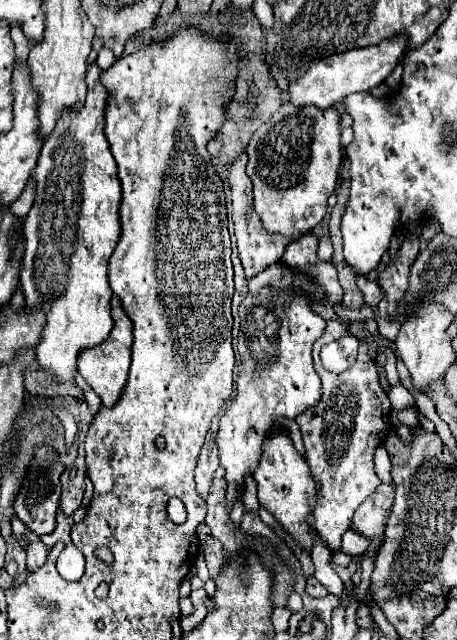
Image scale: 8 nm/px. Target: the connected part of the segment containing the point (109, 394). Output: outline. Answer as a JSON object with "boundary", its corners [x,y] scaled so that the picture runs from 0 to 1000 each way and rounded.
{"boundary":[[[245,463],[241,478],[245,478],[245,500],[249,500],[241,531],[232,531],[232,538],[193,544],[188,550],[179,550],[179,556],[171,556],[171,581],[197,600],[197,606],[223,622],[228,638],[245,638],[271,609],[280,575],[284,575],[284,544],[289,544],[289,500],[276,494],[258,463]]]}

